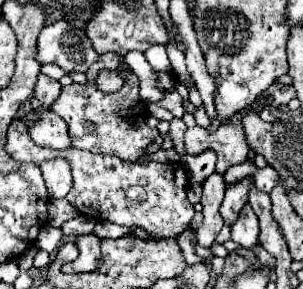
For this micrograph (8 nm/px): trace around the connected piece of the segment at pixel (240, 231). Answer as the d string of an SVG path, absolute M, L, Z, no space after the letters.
M247 204L241 210L235 224L231 226L231 240L243 248L253 248L257 244L257 236L259 236L259 220L253 214L251 206Z

